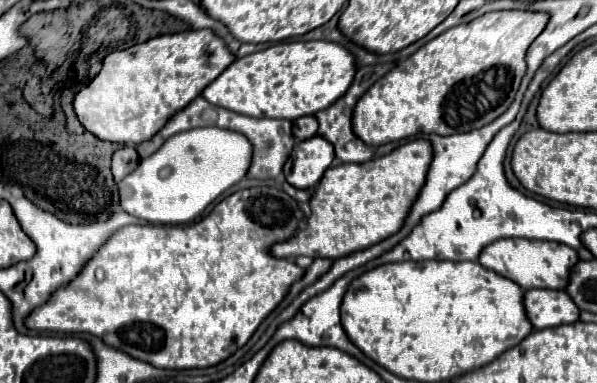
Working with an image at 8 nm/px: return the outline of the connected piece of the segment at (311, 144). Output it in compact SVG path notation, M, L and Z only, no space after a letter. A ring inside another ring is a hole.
M319 135L299 141L291 151L291 167L285 175L287 183L297 189L309 189L319 183L325 169L333 161L333 145Z

